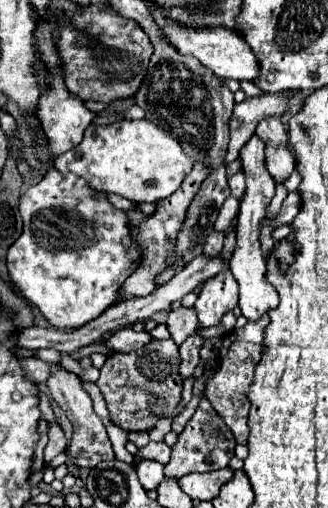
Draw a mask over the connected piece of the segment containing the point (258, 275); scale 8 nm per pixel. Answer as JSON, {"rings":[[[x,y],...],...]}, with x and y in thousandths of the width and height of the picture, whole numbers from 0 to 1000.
{"rings":[[[768,266],[768,274],[738,289],[732,321],[738,321],[738,341],[750,348],[750,384],[732,396],[732,423],[726,423],[726,447],[720,447],[726,478],[720,478],[720,490],[701,510],[701,533],[732,561],[726,600],[738,608],[738,620],[750,628],[787,628],[787,624],[799,624],[799,616],[811,616],[848,600],[848,577],[811,553],[811,510],[793,498],[793,474],[787,474],[787,463],[793,463],[787,443],[793,443],[793,431],[811,423],[811,411],[835,388],[841,360],[805,329],[805,281],[780,266]]]}

